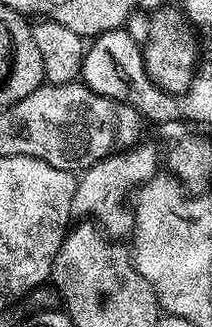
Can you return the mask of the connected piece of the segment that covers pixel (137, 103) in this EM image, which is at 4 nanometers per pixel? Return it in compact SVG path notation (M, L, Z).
M113 29L94 38L86 48L84 63L81 64L80 78L88 89L102 95L123 101L135 109L142 118L157 123L171 121L181 115L180 100L174 94L168 94L151 77L144 61L144 52L140 42L133 39L127 29Z

